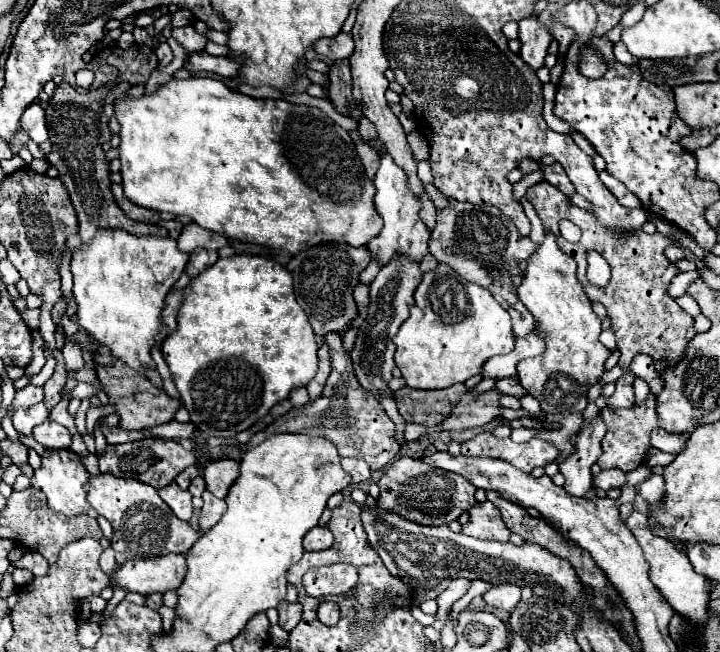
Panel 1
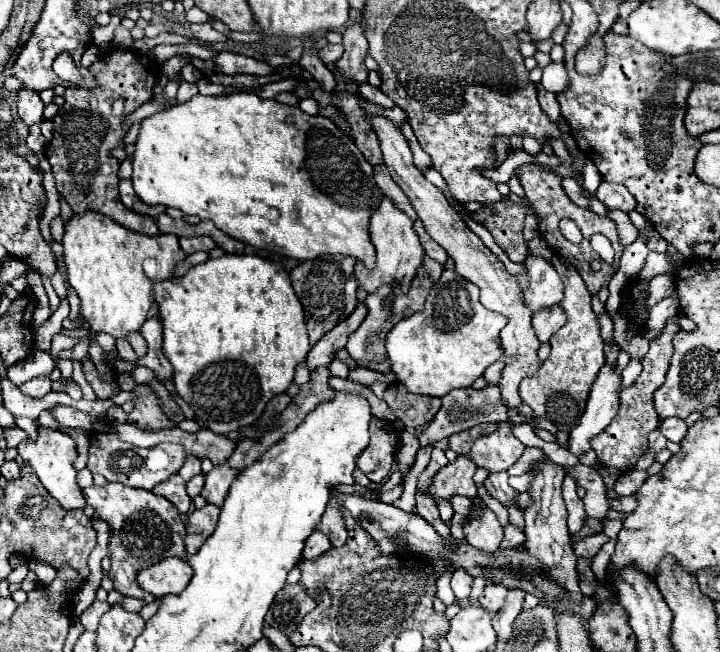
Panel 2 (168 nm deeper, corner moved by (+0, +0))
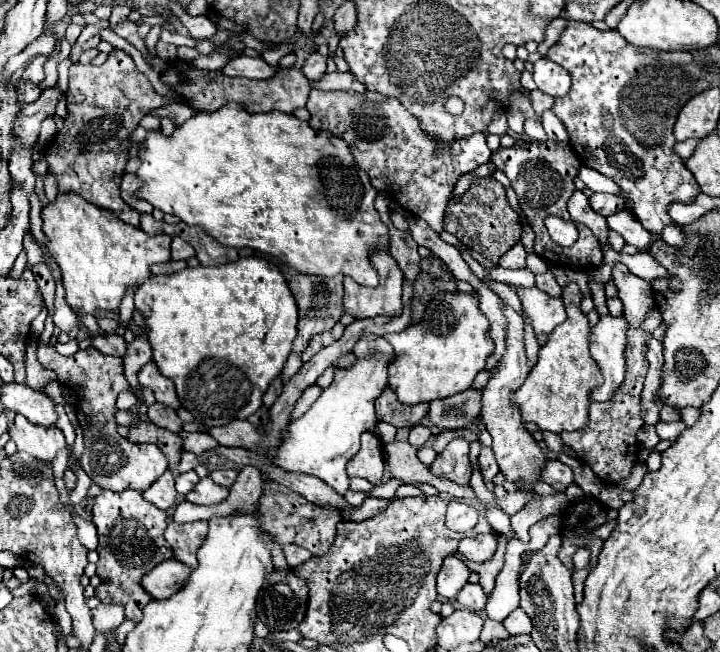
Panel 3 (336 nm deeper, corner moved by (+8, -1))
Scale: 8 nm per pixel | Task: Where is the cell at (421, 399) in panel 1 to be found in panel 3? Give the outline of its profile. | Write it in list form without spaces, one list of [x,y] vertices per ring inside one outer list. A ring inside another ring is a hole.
[[[387,386],[381,392],[381,396],[375,400],[375,410],[377,410],[377,418],[381,422],[389,422],[397,428],[401,428],[401,426],[413,428],[429,414],[429,404],[427,402],[415,404],[415,406],[401,404],[399,398],[395,396],[395,392],[391,392],[391,388]]]

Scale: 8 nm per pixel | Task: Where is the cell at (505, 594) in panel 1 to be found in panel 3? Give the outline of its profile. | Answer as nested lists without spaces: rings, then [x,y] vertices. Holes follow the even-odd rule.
[[[465,584],[463,590],[457,594],[457,602],[473,612],[481,612],[487,602],[487,594],[481,584]]]

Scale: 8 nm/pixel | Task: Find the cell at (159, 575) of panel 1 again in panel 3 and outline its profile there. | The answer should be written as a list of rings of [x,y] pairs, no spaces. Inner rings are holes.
[[[167,560],[157,564],[149,574],[143,576],[141,586],[153,598],[169,598],[175,590],[179,590],[189,578],[191,568],[179,560]]]

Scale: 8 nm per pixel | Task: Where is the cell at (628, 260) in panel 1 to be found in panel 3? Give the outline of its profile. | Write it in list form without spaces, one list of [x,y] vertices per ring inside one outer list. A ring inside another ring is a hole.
[[[547,140],[547,142],[529,142],[529,144],[523,144],[523,146],[511,146],[511,148],[499,148],[497,152],[493,152],[493,162],[499,170],[505,172],[505,176],[511,180],[511,186],[515,188],[517,196],[519,196],[519,206],[521,210],[527,214],[529,218],[529,224],[535,232],[535,254],[545,260],[547,264],[561,264],[561,258],[563,262],[567,262],[569,258],[573,258],[573,252],[581,252],[581,250],[593,250],[593,246],[597,246],[597,240],[593,236],[593,232],[575,222],[577,230],[579,230],[579,240],[573,248],[561,248],[559,244],[555,244],[549,234],[547,234],[547,228],[543,224],[543,220],[553,214],[553,216],[561,216],[563,220],[571,220],[569,212],[567,212],[567,200],[569,196],[573,194],[575,186],[573,186],[573,178],[577,176],[577,170],[579,170],[579,160],[577,156],[573,154],[571,146],[567,142],[555,142],[555,140]]]

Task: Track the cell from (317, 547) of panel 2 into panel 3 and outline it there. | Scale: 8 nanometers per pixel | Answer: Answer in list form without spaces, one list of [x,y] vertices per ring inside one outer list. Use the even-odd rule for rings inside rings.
[[[285,544],[283,546],[283,554],[285,554],[287,564],[291,568],[301,566],[303,562],[307,562],[311,558],[311,552],[307,552],[307,548],[301,548],[301,546],[295,546],[295,544]]]

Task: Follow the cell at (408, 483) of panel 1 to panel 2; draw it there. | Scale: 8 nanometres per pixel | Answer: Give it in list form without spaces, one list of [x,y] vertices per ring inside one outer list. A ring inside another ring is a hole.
[[[467,455],[457,457],[453,463],[447,463],[437,475],[435,483],[431,485],[431,495],[435,499],[451,499],[455,493],[465,495],[465,497],[475,497],[477,487],[473,483],[477,467],[471,463]]]

